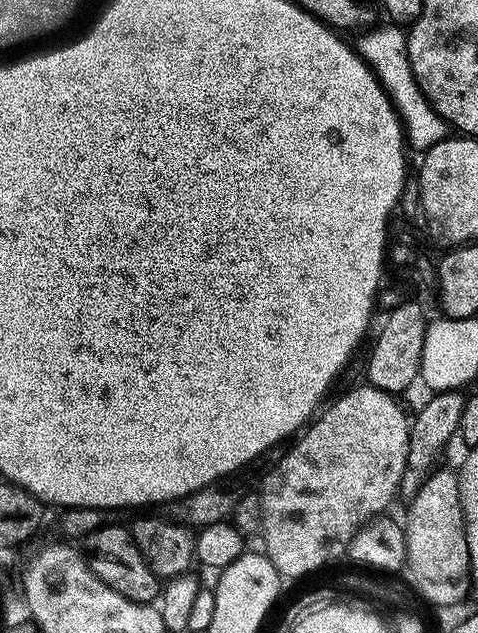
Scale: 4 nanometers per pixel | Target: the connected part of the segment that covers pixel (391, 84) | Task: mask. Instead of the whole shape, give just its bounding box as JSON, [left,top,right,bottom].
[357,24,449,152]

